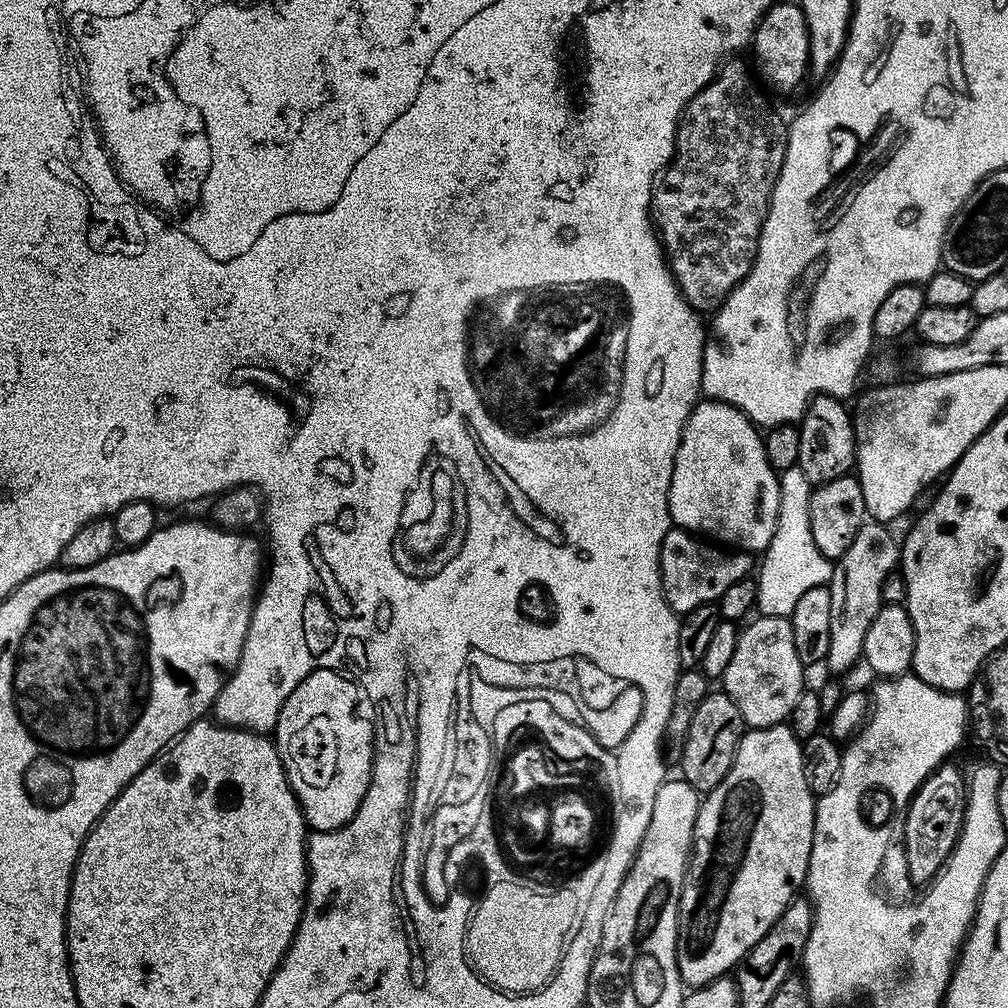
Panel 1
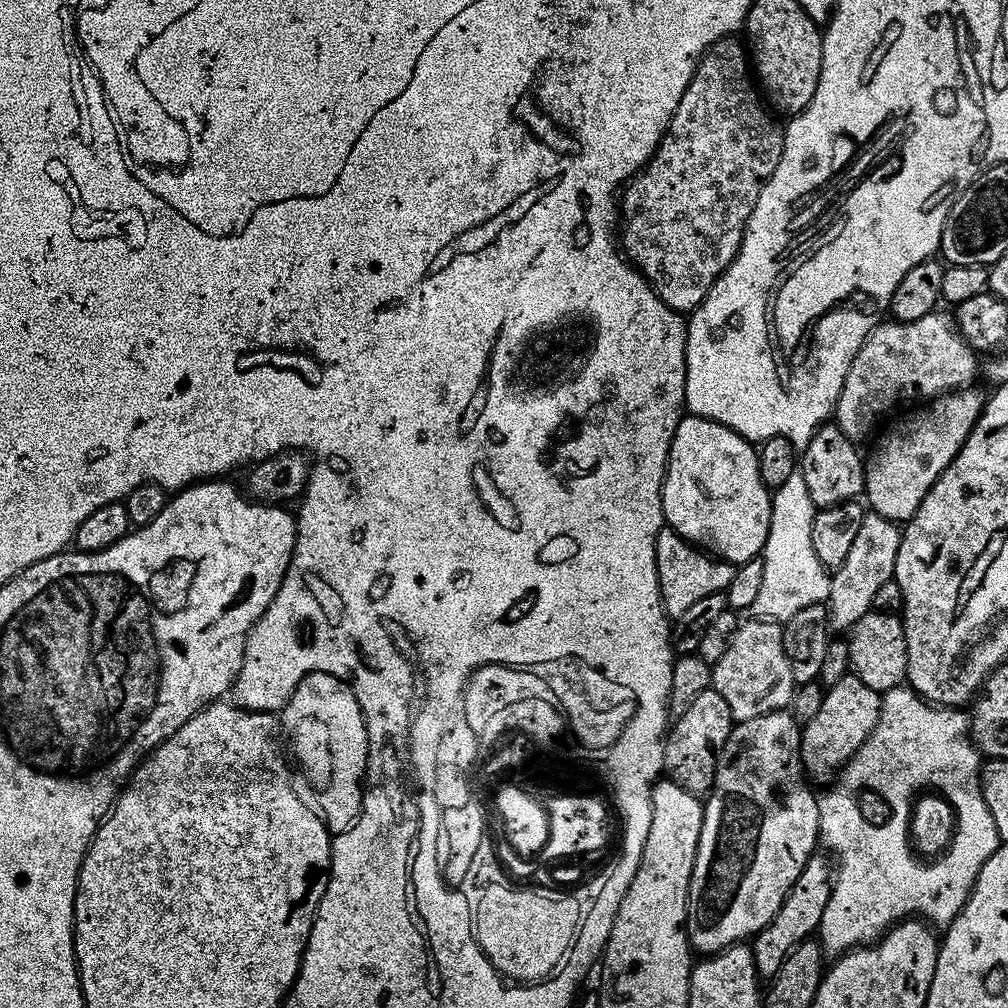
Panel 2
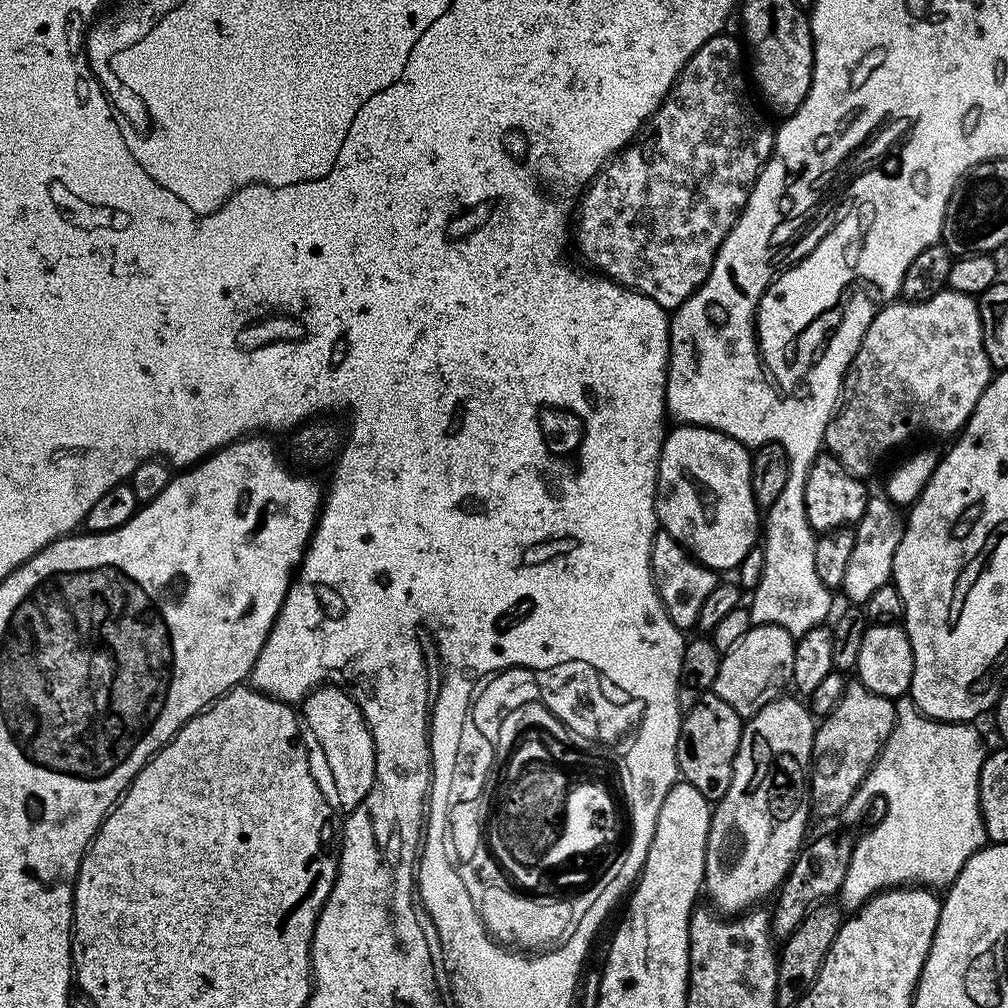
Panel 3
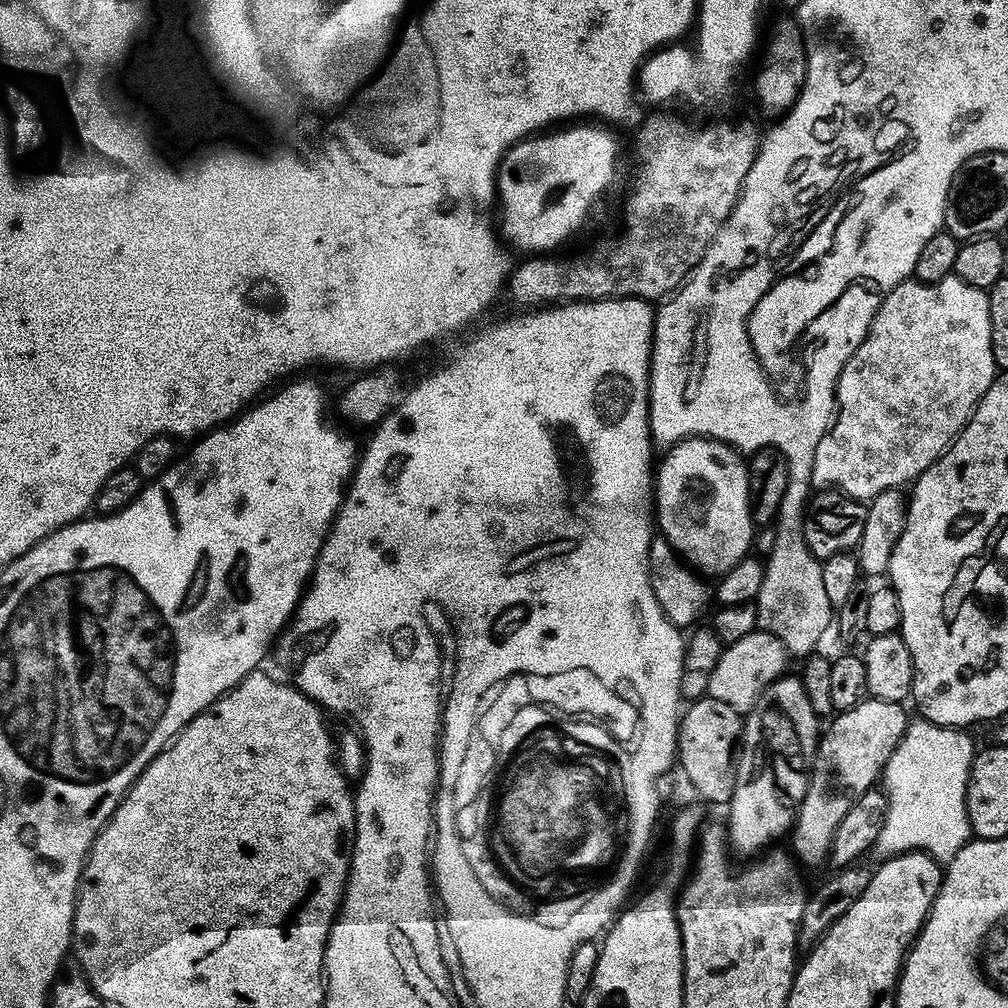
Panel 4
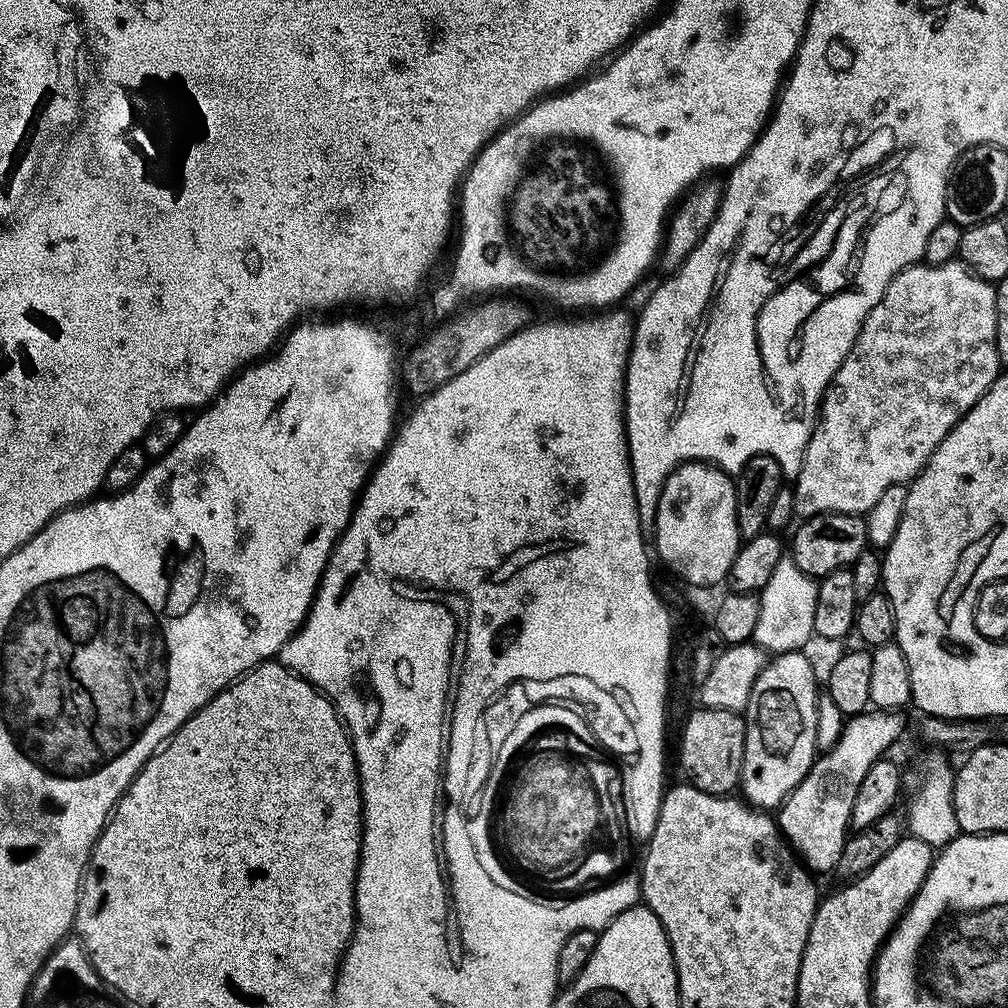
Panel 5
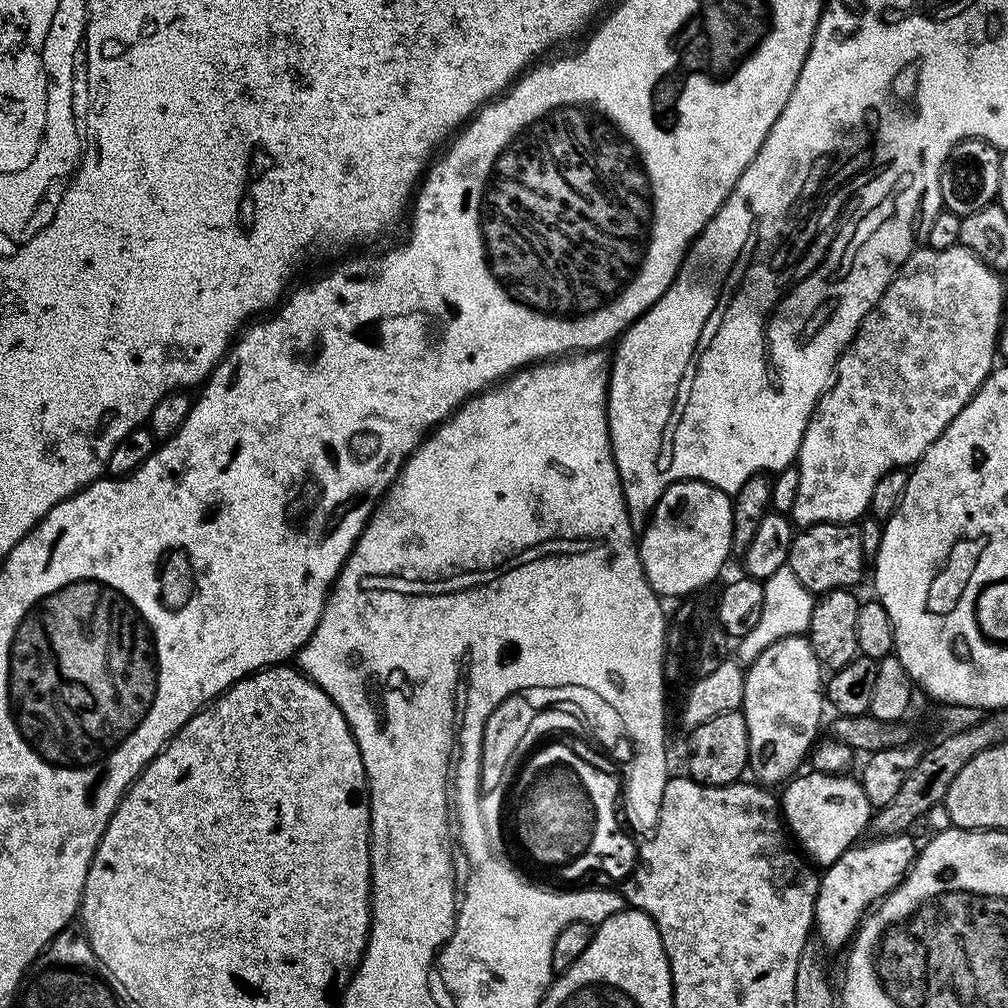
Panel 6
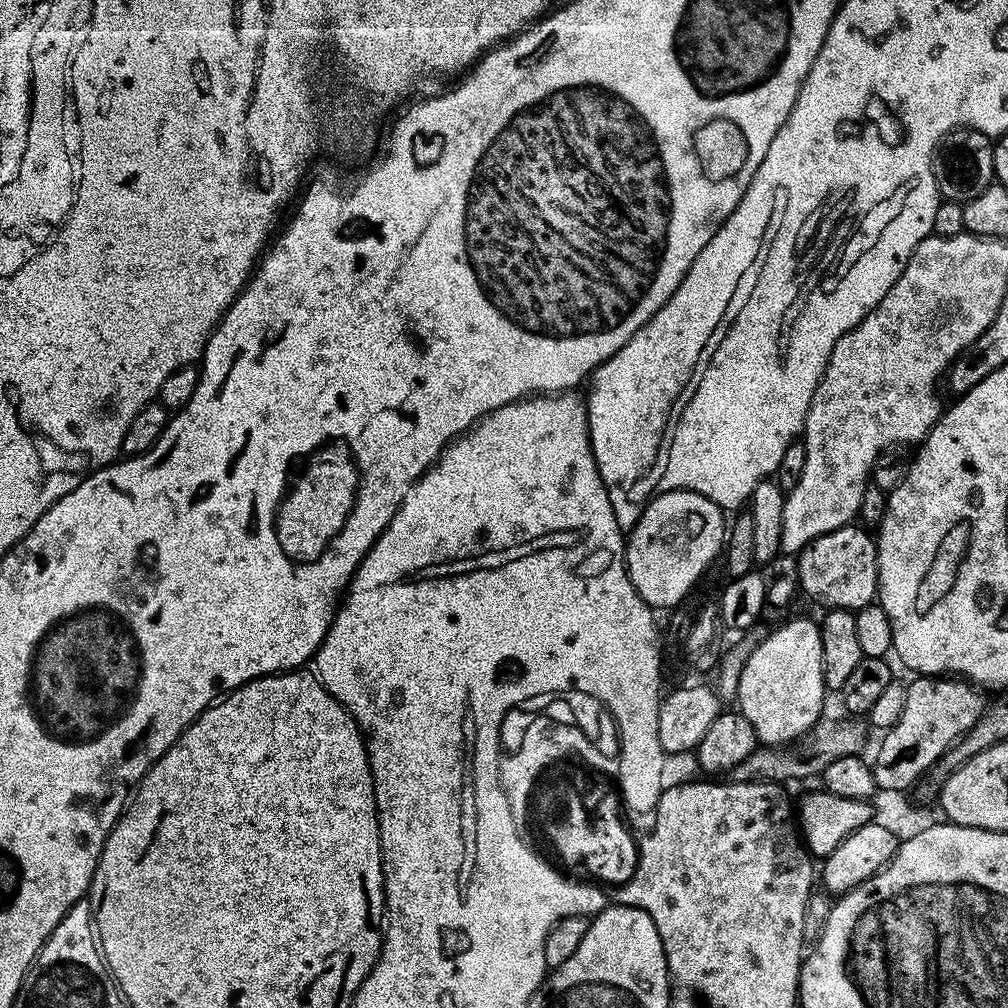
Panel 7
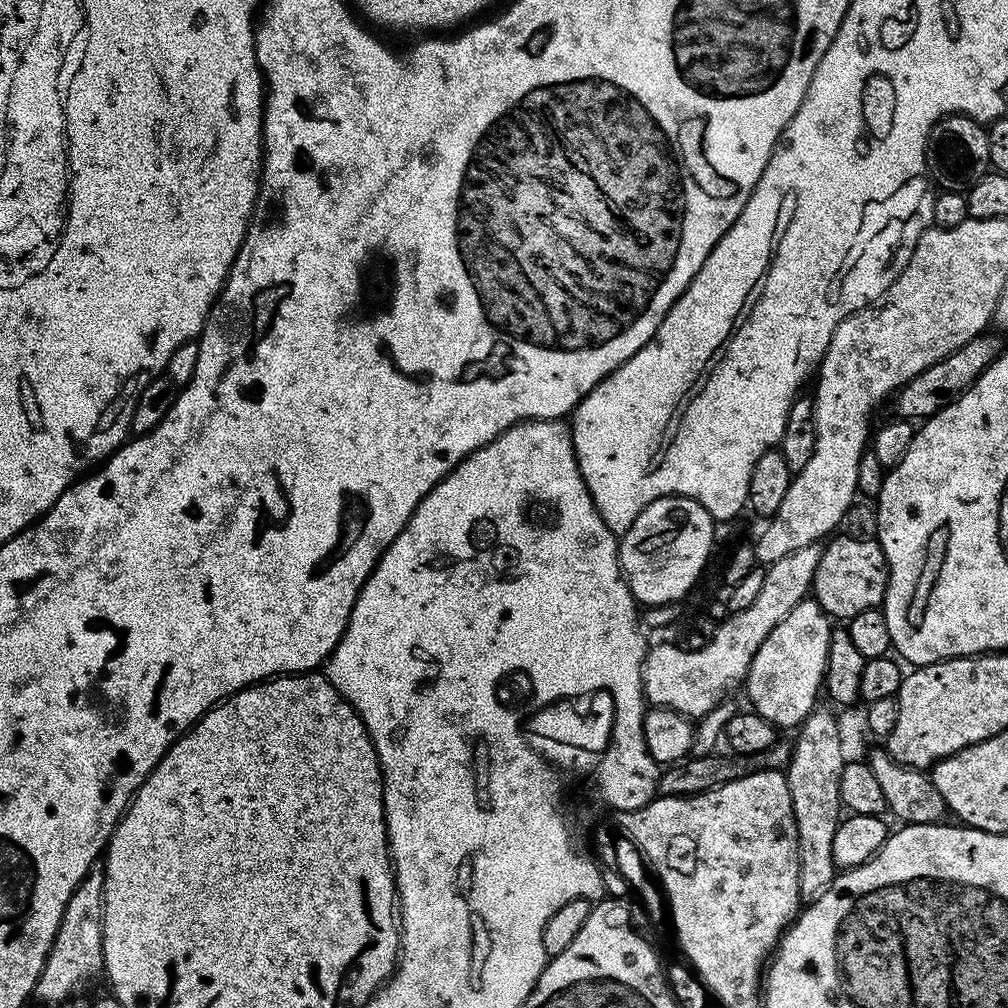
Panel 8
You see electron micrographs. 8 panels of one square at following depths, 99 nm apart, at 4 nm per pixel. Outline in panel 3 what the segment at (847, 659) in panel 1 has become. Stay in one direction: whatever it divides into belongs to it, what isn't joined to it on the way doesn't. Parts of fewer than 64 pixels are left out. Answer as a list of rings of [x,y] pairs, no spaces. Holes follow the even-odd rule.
[[[883,494],[869,495],[866,510],[859,522],[854,525],[856,541],[854,542],[854,551],[850,553],[850,562],[846,566],[846,578],[842,589],[843,595],[848,595],[850,598],[848,600],[853,605],[862,606],[868,601],[870,594],[874,594],[874,590],[878,590],[878,586],[892,580],[894,554],[898,550],[898,542],[902,542],[905,523],[905,513],[887,496]]]

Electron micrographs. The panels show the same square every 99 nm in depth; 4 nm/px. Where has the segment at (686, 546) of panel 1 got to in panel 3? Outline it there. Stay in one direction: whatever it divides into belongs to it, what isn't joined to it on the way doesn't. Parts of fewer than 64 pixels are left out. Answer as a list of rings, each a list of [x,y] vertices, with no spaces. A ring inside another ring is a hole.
[[[663,530],[657,531],[652,543],[650,566],[652,581],[670,622],[674,622],[674,626],[681,630],[695,629],[698,610],[702,610],[702,602],[706,602],[706,597],[716,589],[718,583],[716,569],[701,564],[688,549],[682,547],[671,534]]]

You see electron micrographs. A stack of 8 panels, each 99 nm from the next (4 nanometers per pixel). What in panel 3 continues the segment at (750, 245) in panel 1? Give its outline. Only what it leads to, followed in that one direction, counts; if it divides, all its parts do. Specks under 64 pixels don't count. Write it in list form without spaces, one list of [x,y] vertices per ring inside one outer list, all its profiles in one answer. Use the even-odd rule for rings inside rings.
[[[721,34],[710,38],[685,62],[680,77],[676,79],[676,83],[672,85],[668,96],[658,106],[652,119],[644,125],[640,135],[604,165],[602,171],[596,175],[596,179],[583,193],[578,204],[580,221],[577,224],[575,221],[574,224],[574,244],[580,247],[580,252],[586,259],[592,260],[593,266],[596,267],[593,269],[597,273],[607,276],[609,280],[615,280],[617,284],[624,285],[625,288],[635,288],[644,296],[649,296],[654,302],[658,302],[658,306],[662,306],[666,310],[681,308],[704,285],[726,234],[730,234],[730,230],[738,222],[748,201],[748,196],[752,193],[753,184],[760,177],[764,164],[772,156],[772,150],[778,144],[777,133],[764,121],[763,114],[756,109],[756,104],[752,101],[751,94],[748,93],[750,80],[746,75],[745,49],[740,49],[740,46],[742,47],[740,40],[738,42],[734,37],[728,35]]]

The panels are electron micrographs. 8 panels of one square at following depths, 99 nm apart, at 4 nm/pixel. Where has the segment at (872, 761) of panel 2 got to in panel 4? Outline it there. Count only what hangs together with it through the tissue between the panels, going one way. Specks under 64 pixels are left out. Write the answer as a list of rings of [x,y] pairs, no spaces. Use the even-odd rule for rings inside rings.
[[[923,718],[909,723],[882,773],[888,813],[874,845],[881,857],[919,850],[928,856],[938,854],[938,862],[947,862],[950,854],[958,854],[958,846],[964,848],[973,839],[966,810],[966,790],[974,747],[966,733],[964,728],[946,728]]]

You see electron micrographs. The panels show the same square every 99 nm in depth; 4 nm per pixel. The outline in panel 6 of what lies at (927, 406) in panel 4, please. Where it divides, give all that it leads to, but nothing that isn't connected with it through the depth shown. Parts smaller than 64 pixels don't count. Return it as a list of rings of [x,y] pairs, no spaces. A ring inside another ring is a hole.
[[[920,246],[910,254],[910,258],[906,258],[906,262],[898,270],[890,286],[886,286],[880,301],[872,307],[870,314],[866,314],[854,338],[841,352],[840,360],[836,363],[834,379],[830,387],[821,394],[820,401],[808,420],[798,457],[800,470],[798,498],[794,498],[794,506],[790,513],[791,519],[797,525],[850,524],[859,521],[871,509],[874,486],[878,486],[878,478],[882,478],[882,474],[895,468],[907,469],[915,464],[922,458],[922,454],[926,454],[928,447],[944,433],[950,421],[958,418],[958,414],[968,405],[970,398],[974,398],[984,379],[994,371],[994,365],[998,360],[1000,321],[1005,315],[1004,284],[1000,280],[1003,280],[1001,273],[986,266],[986,262],[982,262],[970,250],[959,246],[950,250],[934,250],[927,246]]]

